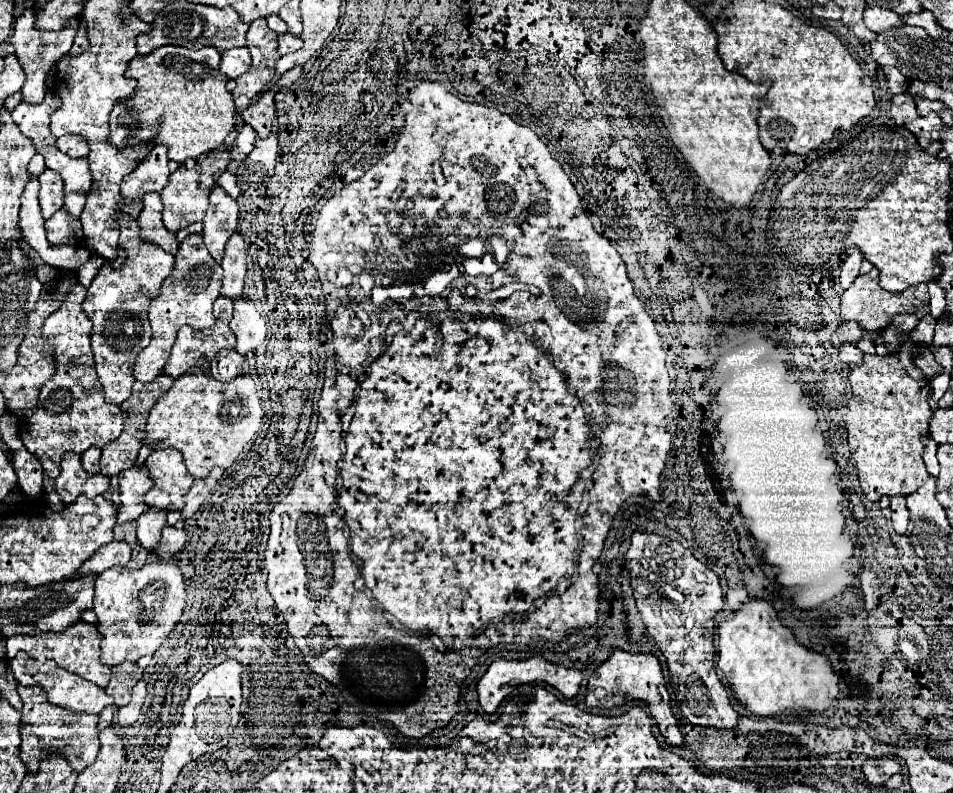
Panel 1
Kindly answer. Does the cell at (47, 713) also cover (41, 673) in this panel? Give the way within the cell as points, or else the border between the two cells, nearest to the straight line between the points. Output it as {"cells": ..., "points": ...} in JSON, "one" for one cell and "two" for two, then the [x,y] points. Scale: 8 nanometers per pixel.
{"cells":"two","points":[[18,685],[40,686],[45,690],[47,700],[51,704],[72,710],[73,712],[86,712],[87,714],[98,715]]}

